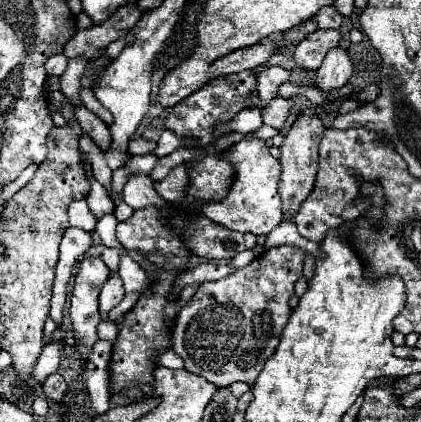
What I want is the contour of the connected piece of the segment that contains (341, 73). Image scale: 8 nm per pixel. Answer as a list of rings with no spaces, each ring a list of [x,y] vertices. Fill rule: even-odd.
[[[333,47],[325,59],[323,65],[317,69],[317,87],[323,91],[331,91],[331,89],[339,89],[343,87],[349,77],[353,75],[353,63],[349,59],[347,49],[343,47]]]

